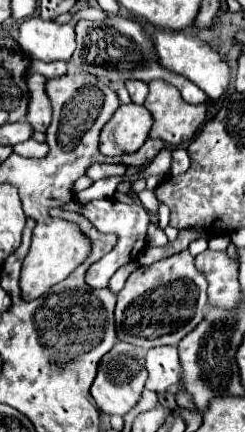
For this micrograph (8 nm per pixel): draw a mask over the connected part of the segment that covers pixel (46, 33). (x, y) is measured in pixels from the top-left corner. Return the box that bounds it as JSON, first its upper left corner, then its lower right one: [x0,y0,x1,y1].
[18,17,76,61]

